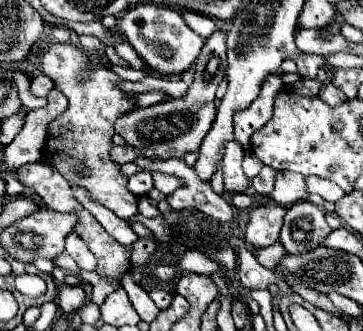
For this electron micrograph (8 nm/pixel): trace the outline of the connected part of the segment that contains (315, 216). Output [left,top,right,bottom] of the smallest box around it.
[281,201,329,253]

